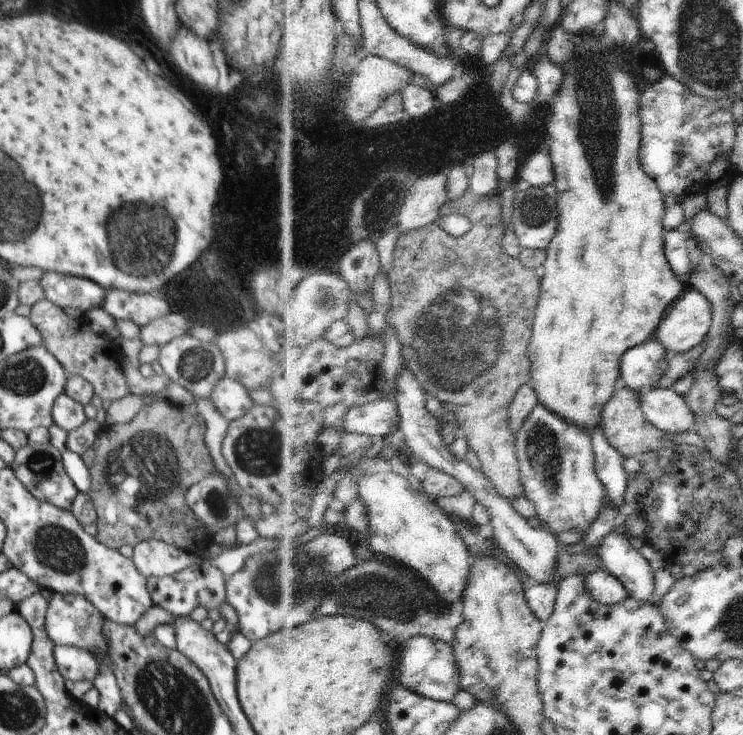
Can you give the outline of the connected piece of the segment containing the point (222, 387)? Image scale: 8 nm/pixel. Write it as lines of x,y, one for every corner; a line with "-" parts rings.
224,376
216,383
210,400
225,419
233,421
244,416
254,406
248,392
239,380

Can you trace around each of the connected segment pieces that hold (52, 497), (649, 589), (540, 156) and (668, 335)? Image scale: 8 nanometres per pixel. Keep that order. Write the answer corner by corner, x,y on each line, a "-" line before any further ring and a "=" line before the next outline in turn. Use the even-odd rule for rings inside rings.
28,443
15,452
11,466
16,478
38,499
69,510
79,493
76,485
65,471
61,452
52,444
=
612,532
605,538
598,554
603,556
605,568
625,583
630,596
641,601
652,598
656,592
656,570
628,538
=
538,152
521,163
517,178
523,178
532,187
546,188
557,181
557,172
551,152
=
689,287
681,299
679,299
668,312
665,320
655,334
668,348
670,354
688,352
694,346
702,344
704,338
709,336
714,322
714,303
700,290

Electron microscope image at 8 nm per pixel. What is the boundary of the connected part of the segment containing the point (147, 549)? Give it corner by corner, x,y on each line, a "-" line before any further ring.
156,537
139,542
131,559
145,577
168,576
200,564
200,558
194,554

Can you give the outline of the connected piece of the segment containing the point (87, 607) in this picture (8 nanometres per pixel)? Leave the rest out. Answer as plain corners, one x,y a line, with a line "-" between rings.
52,592
51,597
47,601
45,629
49,639
55,646
64,645
87,650
93,655
97,655
113,672
113,660
109,653
109,640
103,633
103,625
105,620
108,619
98,610
98,607
95,607
90,602
90,599
78,593
62,594

